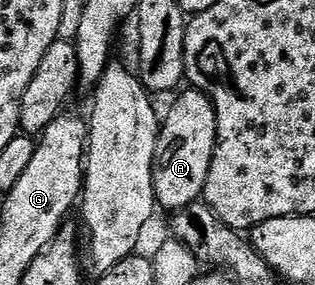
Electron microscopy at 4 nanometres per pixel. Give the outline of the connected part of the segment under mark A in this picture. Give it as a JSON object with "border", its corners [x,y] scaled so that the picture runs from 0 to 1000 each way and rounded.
{"border":[[[613,305],[594,316],[549,344],[540,386],[508,425],[489,547],[489,698],[505,737],[562,740],[638,695],[686,530],[692,421],[679,368],[635,316]]]}

